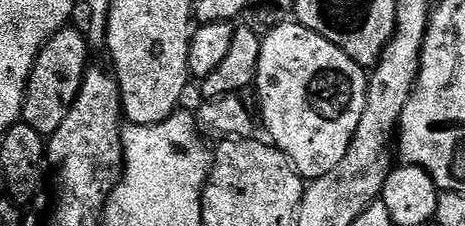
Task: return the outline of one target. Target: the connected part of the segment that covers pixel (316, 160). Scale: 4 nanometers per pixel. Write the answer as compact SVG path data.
M286 23L264 34L257 68L255 90L261 96L261 117L265 120L268 140L284 153L285 158L306 182L317 181L327 171L335 171L351 147L355 127L363 119L363 107L367 95L366 70L356 65L335 43L323 39L315 31L299 23Z

